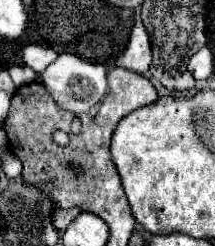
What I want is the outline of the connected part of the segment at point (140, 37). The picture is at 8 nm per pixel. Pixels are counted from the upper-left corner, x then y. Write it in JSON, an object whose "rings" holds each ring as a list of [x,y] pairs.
{"rings":[[[139,22],[133,26],[125,50],[115,58],[115,66],[131,72],[147,72],[151,64],[151,44],[145,26]]]}

